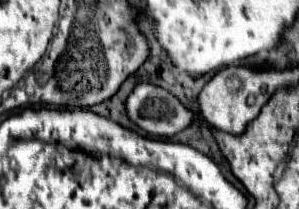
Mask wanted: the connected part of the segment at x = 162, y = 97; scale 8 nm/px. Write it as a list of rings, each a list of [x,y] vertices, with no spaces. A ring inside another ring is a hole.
[[[138,83],[134,87],[126,99],[126,113],[142,131],[162,137],[180,133],[194,117],[172,93],[152,83]]]

